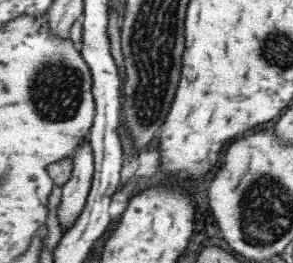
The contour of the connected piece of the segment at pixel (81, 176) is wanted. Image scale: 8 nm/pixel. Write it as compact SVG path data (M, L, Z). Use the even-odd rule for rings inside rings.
M84 137L73 150L71 161L70 178L60 188L62 196L56 210L56 218L62 236L78 220L88 192L90 192L93 176L93 154L87 137Z

